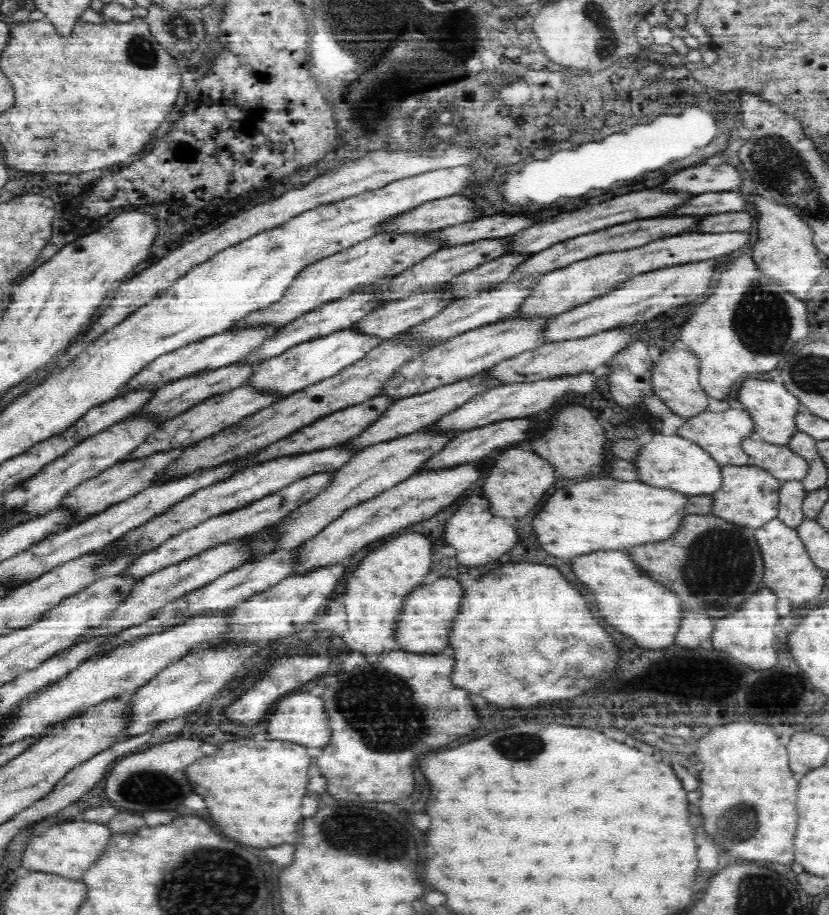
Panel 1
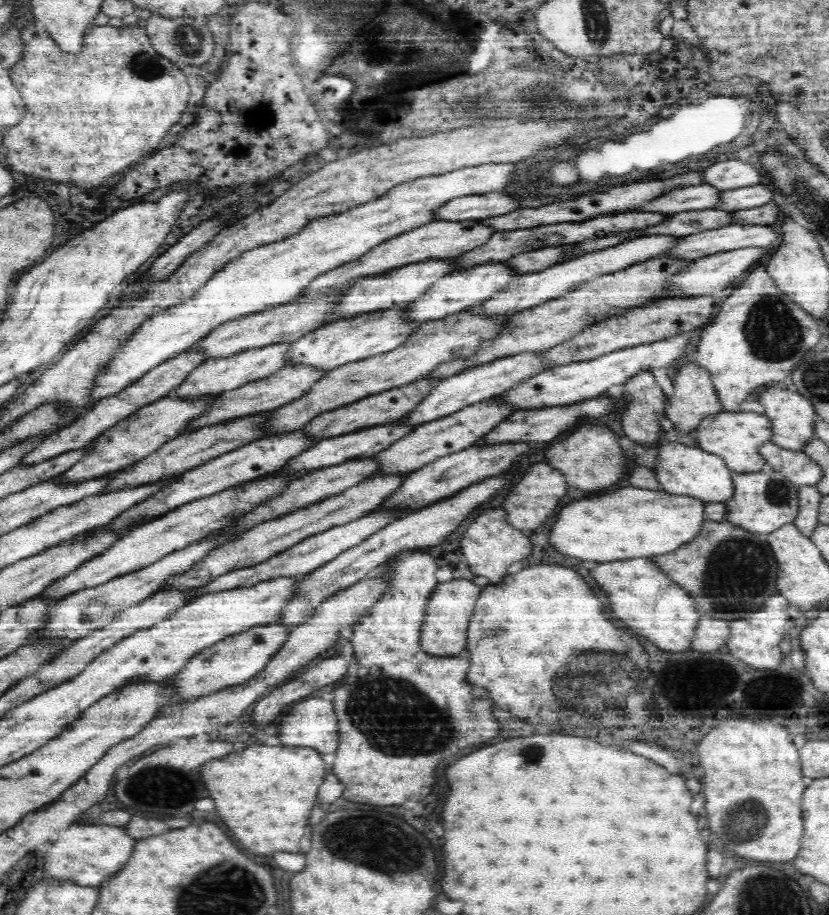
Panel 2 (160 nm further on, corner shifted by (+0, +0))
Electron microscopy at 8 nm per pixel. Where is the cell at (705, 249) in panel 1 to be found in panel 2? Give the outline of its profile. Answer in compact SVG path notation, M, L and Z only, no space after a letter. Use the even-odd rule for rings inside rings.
M731 223L718 230L706 230L680 240L680 244L668 254L680 260L696 260L708 254L760 247L766 249L778 240L774 227Z

